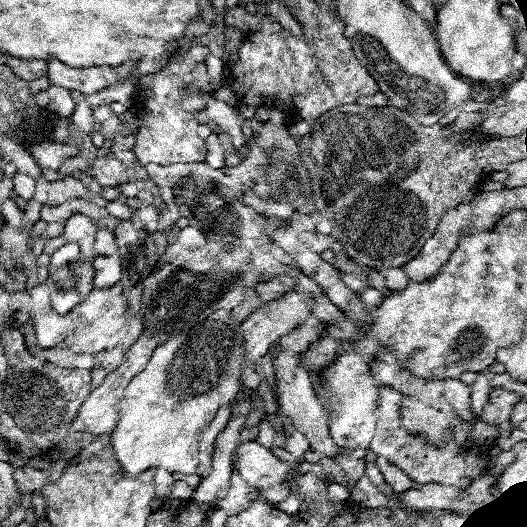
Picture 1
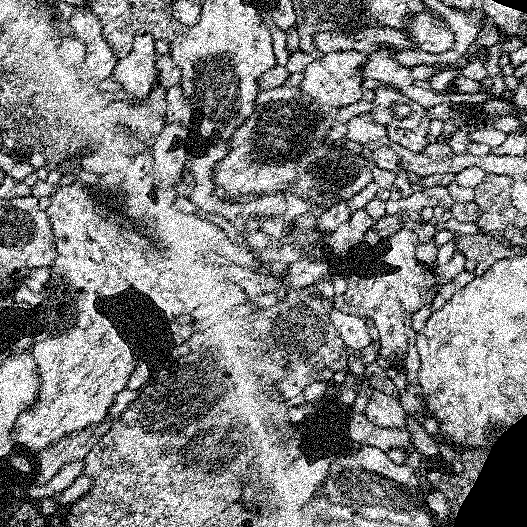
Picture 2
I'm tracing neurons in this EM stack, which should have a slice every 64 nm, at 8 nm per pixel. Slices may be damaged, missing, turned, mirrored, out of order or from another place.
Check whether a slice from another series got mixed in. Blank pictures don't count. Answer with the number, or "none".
none

